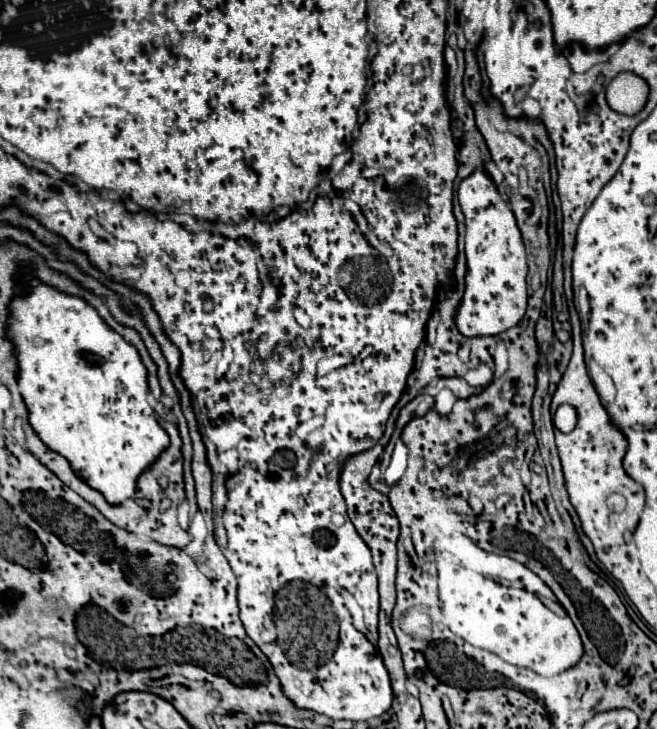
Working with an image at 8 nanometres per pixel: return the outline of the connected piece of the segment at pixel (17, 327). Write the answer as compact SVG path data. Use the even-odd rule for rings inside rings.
M31 281L31 291L27 295L17 295L11 301L9 329L19 361L17 381L29 409L33 429L45 445L69 457L73 469L83 473L87 483L101 491L109 503L131 497L137 473L141 473L145 465L151 465L169 445L167 433L161 429L153 407L147 403L147 371L137 349L111 331L85 301L59 293L39 281ZM33 337L43 343L35 345Z

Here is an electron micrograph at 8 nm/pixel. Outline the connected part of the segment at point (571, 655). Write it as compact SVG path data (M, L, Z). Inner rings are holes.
M463 535L437 541L435 559L443 623L473 647L487 649L507 663L533 669L543 677L563 673L583 657L583 643L573 621L559 605L547 607L547 601L557 601L557 597L525 565L481 551Z

